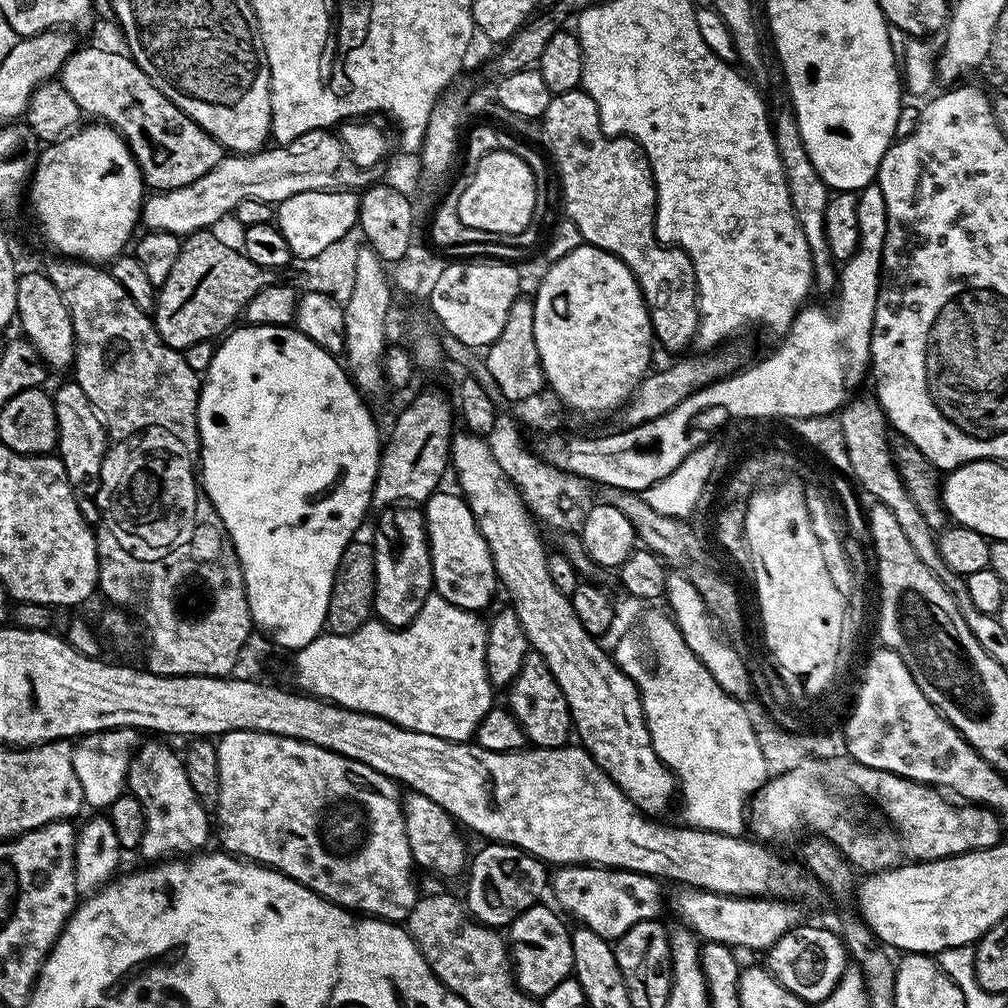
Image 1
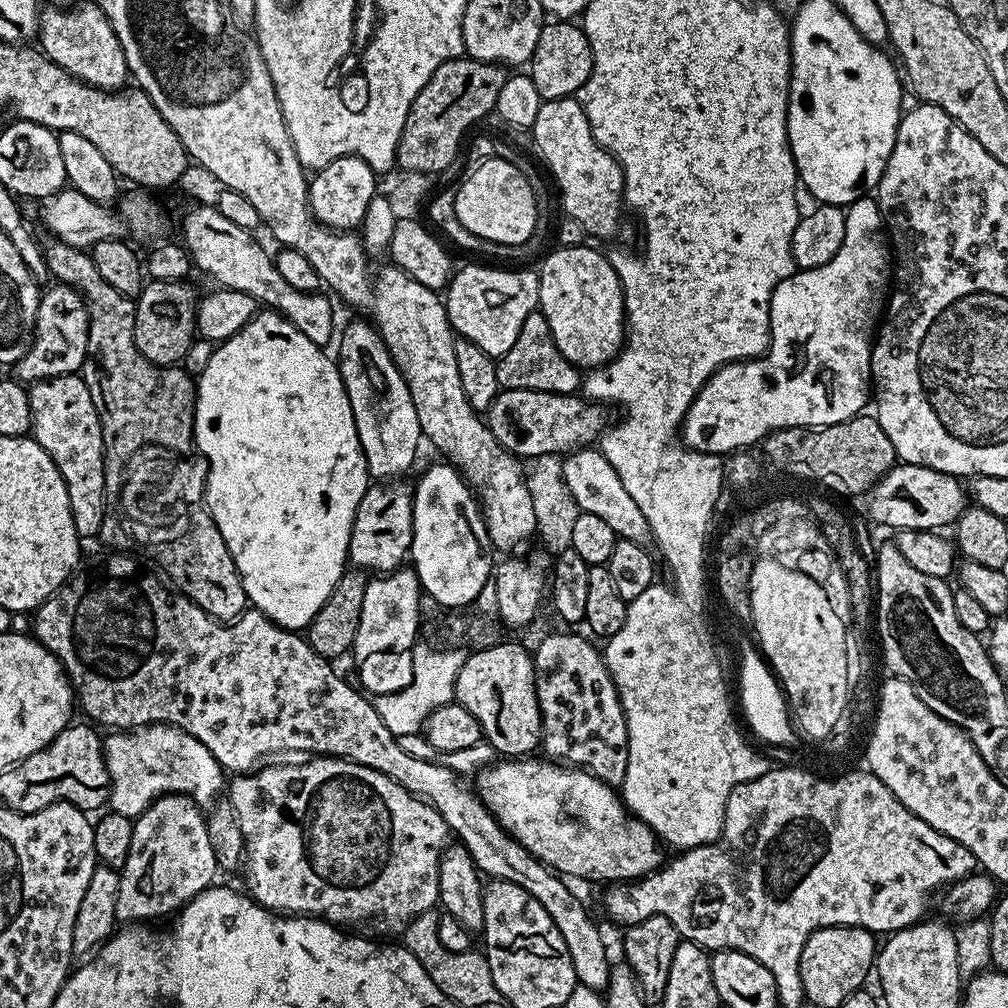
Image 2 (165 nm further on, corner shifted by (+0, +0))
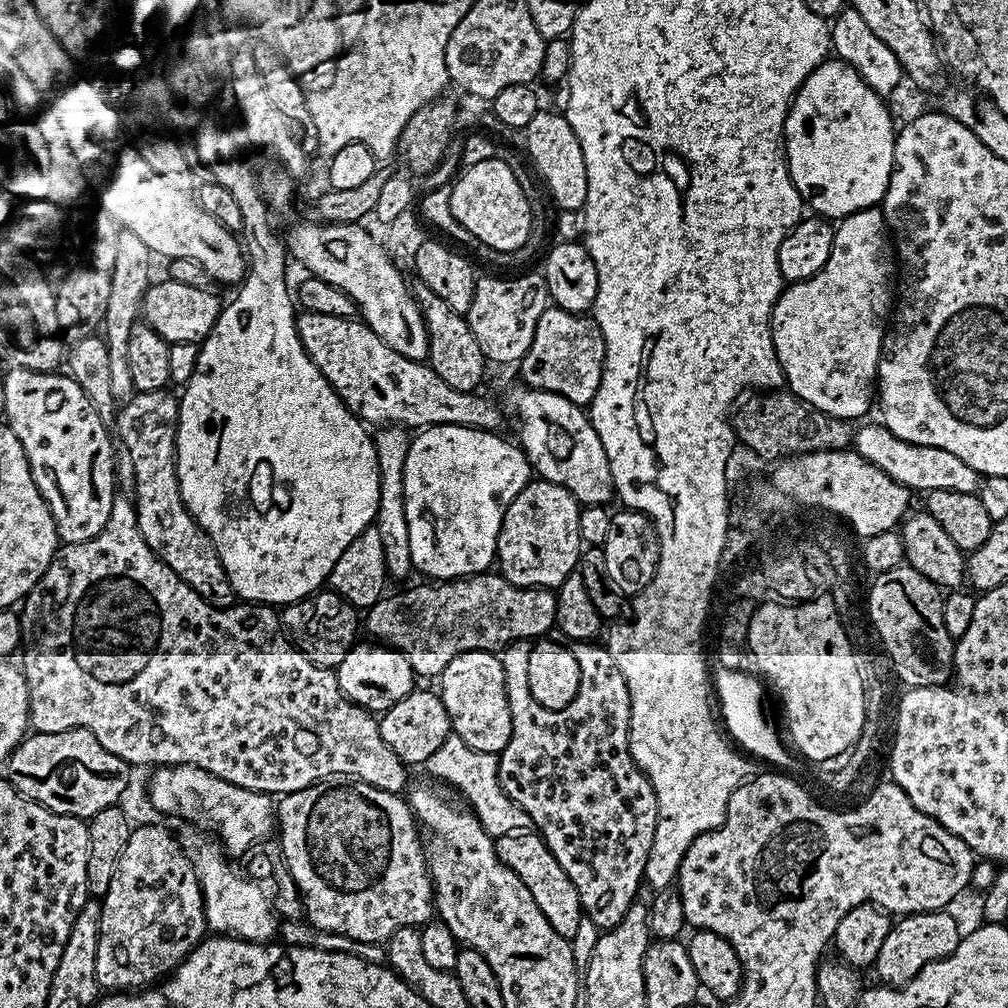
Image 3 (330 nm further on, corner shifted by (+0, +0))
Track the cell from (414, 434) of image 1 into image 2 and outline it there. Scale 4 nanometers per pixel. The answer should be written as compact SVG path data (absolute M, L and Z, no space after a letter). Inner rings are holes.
M397 478L391 482L369 483L362 502L358 502L358 510L354 514L352 533L348 543L349 561L357 569L368 574L394 572L409 559L412 551L412 535L414 534L414 526L412 525L412 493L414 488L411 483L407 484L406 481L407 479Z

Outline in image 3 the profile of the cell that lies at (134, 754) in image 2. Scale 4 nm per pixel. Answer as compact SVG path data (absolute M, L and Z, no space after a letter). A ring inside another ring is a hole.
M165 764L153 772L156 773L148 780L148 796L153 806L160 812L173 812L200 824L209 824L221 836L222 847L229 857L243 857L250 849L263 845L264 839L271 832L273 835L277 827L274 800L267 792L234 786L234 782L226 782L189 764Z

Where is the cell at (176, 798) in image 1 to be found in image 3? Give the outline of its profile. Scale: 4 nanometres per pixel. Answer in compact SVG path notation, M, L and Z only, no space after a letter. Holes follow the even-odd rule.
M144 824L133 827L130 838L126 842L126 850L122 850L122 858L118 858L118 866L114 870L114 878L110 878L110 890L102 897L100 905L100 937L98 938L98 982L100 988L104 990L143 990L157 982L169 977L176 971L188 955L191 954L200 941L206 935L206 925L204 923L204 895L200 889L200 881L196 878L196 865L193 857L172 837L172 832L168 828L163 828L160 824Z

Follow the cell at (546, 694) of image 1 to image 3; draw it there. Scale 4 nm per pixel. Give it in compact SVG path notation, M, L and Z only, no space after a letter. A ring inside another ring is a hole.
M496 652L458 653L438 677L438 695L450 714L452 731L476 751L499 754L512 737L504 661Z

